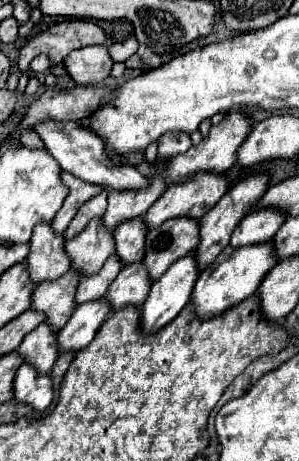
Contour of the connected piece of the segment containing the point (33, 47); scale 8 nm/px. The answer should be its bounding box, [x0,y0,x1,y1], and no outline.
[19,20,107,70]

